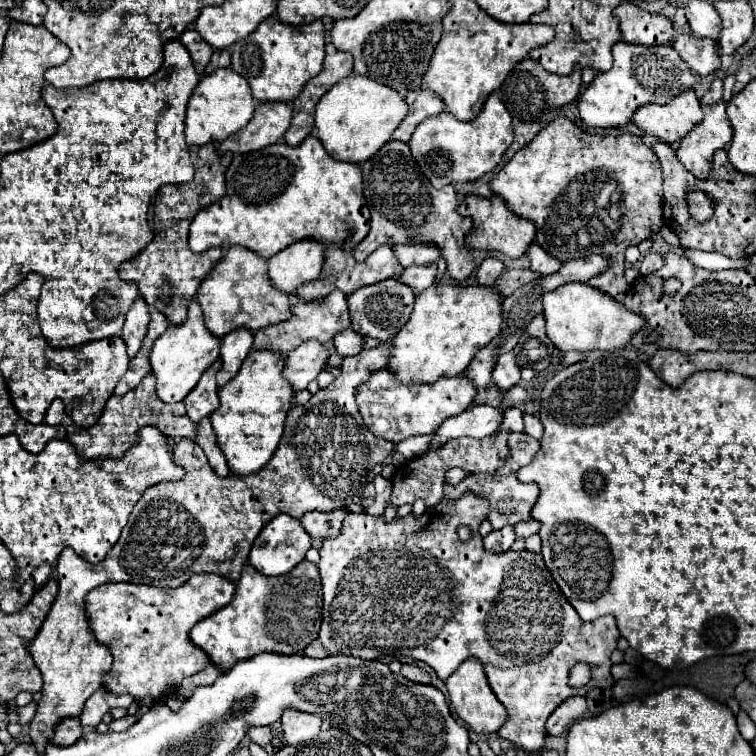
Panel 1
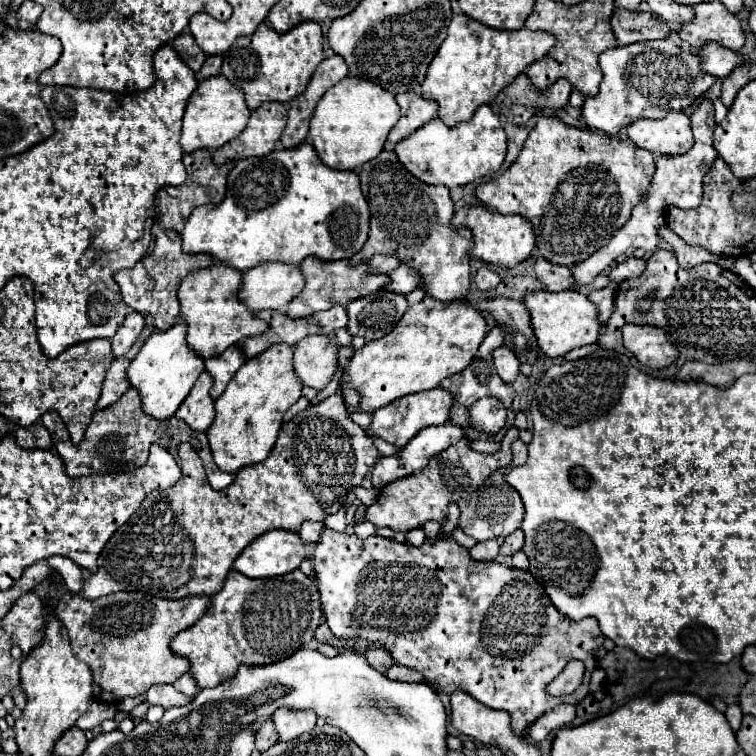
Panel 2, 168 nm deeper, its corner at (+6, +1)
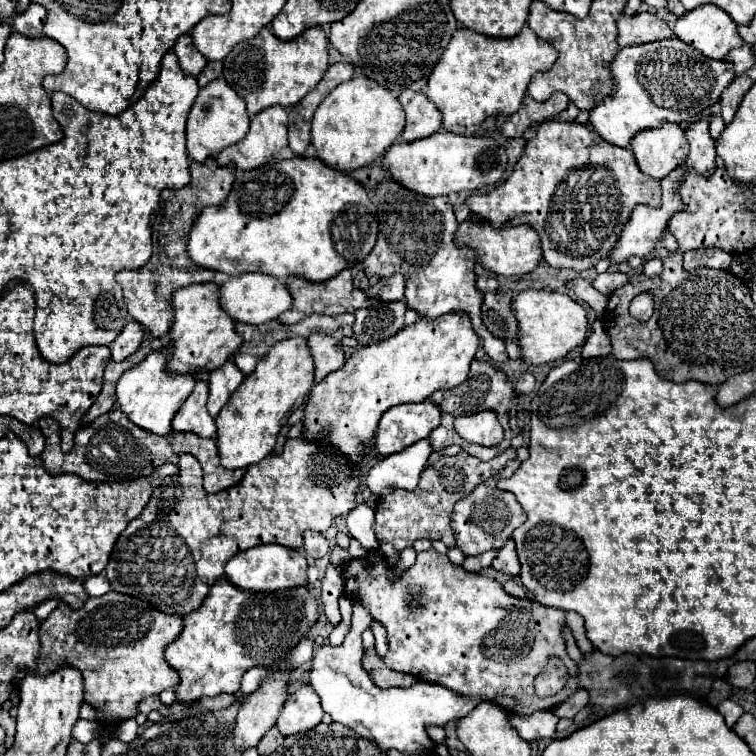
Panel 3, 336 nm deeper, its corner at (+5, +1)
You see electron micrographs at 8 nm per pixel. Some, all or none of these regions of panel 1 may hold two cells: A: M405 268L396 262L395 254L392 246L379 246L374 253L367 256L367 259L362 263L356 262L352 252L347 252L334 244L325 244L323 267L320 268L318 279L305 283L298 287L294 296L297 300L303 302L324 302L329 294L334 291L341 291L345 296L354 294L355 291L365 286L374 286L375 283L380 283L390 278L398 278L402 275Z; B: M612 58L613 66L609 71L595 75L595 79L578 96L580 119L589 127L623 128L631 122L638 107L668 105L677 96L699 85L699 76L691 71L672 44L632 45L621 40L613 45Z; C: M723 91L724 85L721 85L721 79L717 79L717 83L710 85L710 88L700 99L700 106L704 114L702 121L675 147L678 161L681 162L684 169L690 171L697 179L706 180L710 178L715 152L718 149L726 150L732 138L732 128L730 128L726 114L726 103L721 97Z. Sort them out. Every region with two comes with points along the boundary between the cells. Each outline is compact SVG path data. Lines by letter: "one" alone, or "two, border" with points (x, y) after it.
A: one
B: one
C: one

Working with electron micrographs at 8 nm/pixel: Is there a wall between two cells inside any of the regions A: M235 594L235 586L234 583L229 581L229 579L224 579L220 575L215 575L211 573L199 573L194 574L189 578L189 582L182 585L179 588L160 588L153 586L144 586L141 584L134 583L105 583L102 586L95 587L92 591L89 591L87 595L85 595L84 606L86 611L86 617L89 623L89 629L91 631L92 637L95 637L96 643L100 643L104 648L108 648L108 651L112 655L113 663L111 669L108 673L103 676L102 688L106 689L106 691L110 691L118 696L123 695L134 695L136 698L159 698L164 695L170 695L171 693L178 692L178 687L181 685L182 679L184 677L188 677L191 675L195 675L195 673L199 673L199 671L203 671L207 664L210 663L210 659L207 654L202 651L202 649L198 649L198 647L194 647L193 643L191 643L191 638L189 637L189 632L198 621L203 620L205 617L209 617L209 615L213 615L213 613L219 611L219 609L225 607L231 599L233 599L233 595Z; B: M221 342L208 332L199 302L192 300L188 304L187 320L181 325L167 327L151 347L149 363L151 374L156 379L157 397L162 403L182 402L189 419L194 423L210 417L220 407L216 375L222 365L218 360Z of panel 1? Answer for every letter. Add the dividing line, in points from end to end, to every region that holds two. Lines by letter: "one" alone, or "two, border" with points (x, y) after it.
A: one
B: two, border (218, 360), (215, 360), (202, 373), (182, 401)

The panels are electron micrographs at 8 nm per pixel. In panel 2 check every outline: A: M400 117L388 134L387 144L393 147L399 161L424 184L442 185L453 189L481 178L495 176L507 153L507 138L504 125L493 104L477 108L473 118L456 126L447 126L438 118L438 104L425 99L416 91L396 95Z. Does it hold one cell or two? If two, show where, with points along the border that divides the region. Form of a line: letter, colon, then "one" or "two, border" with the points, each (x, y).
A: two, border (436, 116), (413, 131), (391, 146)

